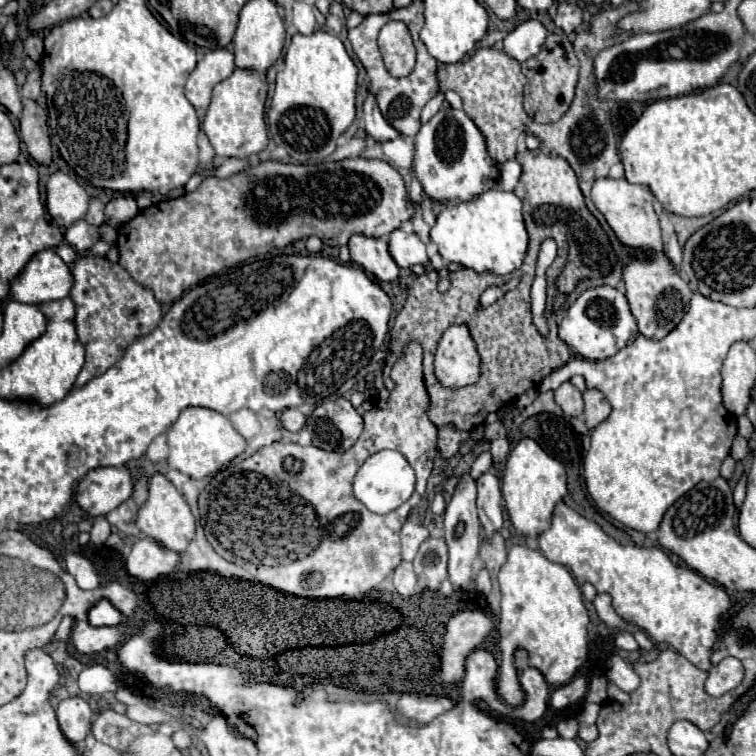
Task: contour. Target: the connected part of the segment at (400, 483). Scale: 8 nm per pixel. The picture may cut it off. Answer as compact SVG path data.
M382 450L370 456L358 470L354 480L354 496L370 510L388 514L402 506L414 492L414 470L410 468L408 460L400 452Z

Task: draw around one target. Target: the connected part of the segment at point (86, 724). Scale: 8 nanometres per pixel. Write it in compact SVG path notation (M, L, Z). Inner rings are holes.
M76 696L76 698L62 700L56 708L56 716L64 738L72 744L80 744L90 732L92 714L94 712L84 698Z

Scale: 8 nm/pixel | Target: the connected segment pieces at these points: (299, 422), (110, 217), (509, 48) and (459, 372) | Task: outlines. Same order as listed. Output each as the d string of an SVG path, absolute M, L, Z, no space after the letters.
M288 408L288 410L284 410L282 416L280 416L280 420L282 420L282 426L284 426L286 430L290 430L290 432L298 432L298 430L304 426L304 422L306 422L304 414L302 414L298 408Z
M118 196L106 204L106 224L116 226L116 224L130 222L130 218L134 218L134 214L138 212L140 210L132 196Z
M526 20L504 38L504 50L518 62L524 62L530 56L538 54L542 42L546 42L548 36L550 32L540 20Z
M450 326L438 342L436 378L450 388L474 384L480 376L480 356L466 326Z

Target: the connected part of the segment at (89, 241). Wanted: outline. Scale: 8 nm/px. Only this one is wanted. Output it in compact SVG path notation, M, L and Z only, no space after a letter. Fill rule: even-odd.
M78 220L66 228L64 238L74 250L86 252L100 240L100 226L88 224L86 220Z

